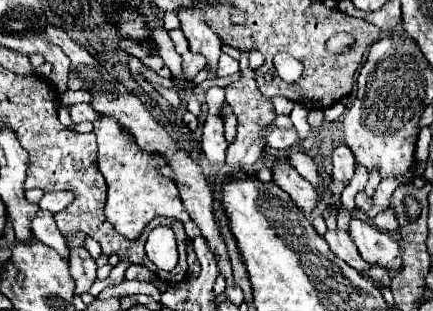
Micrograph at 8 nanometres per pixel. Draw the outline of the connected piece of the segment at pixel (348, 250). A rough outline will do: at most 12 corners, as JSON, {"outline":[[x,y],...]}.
{"outline":[[344,230],[324,234],[330,250],[368,278],[370,266]]}

